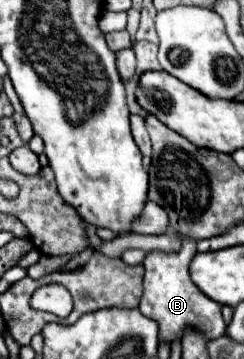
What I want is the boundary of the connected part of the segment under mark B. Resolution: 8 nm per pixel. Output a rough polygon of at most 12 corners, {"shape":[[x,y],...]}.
{"shape":[[196,240],[148,252],[140,312],[172,342],[186,326],[226,332],[220,304],[192,284]]}

